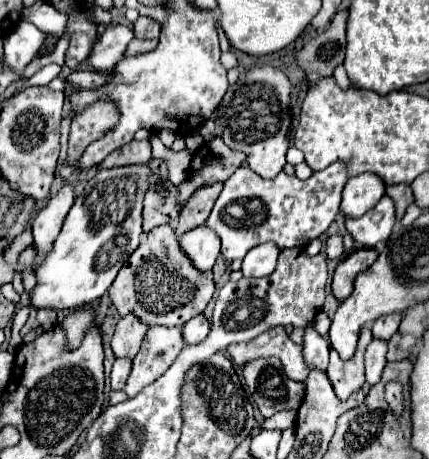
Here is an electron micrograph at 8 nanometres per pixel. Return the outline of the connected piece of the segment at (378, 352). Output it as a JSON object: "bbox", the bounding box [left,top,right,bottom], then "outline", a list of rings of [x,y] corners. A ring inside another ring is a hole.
{"bbox":[365,339,387,383],"outline":[[[373,339],[365,351],[365,373],[367,383],[377,383],[381,377],[381,371],[385,367],[385,353],[387,353],[387,341],[385,339]]]}

